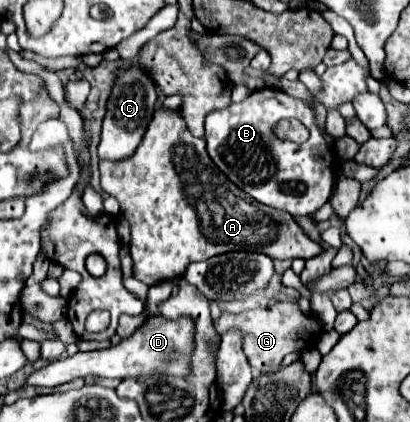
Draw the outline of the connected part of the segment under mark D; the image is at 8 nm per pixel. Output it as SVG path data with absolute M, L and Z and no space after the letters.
M150 316L132 336L120 340L120 344L94 350L78 352L64 360L56 360L36 370L26 384L35 387L53 388L68 383L78 376L104 376L104 378L140 378L146 374L168 374L184 378L190 374L190 356L194 352L194 320L184 316L178 320L166 320L164 316Z

